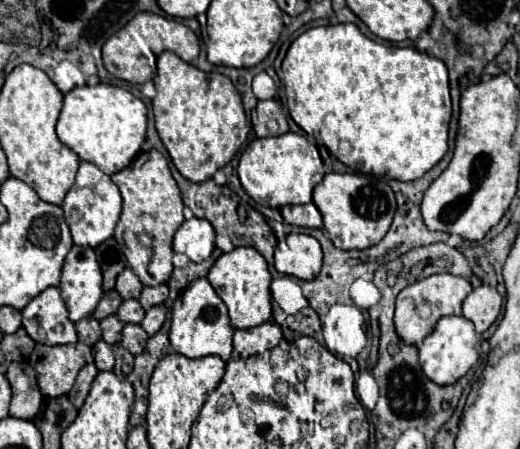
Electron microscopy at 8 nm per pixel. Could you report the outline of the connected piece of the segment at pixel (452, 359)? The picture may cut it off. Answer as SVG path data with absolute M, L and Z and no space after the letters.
M443 316L433 332L419 344L419 364L427 378L431 378L437 384L453 384L461 376L467 374L471 366L477 364L481 356L481 342L473 328L473 322L469 322L465 316Z

